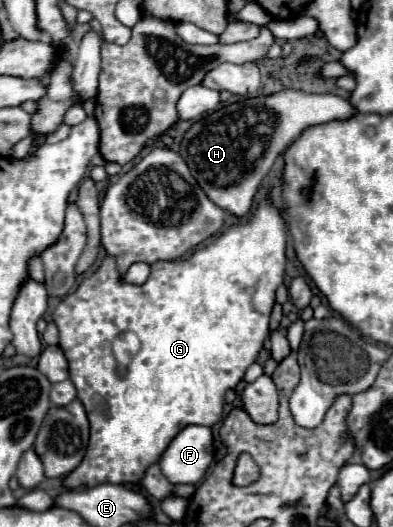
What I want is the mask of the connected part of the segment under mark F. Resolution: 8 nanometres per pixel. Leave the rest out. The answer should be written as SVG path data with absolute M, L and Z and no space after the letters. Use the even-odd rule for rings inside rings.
M202 425L184 427L160 459L164 477L176 485L200 483L214 461L212 429Z

